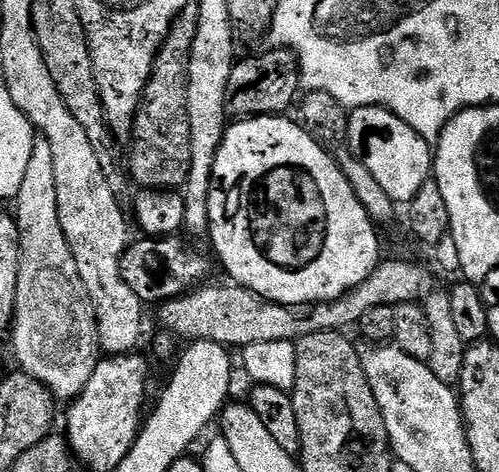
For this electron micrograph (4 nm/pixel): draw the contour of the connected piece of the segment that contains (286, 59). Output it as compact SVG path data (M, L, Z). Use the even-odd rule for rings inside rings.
M269 49L255 59L235 62L232 77L228 77L228 93L226 94L226 114L230 117L253 117L255 115L282 115L290 106L295 106L300 95L300 76L298 74L298 58L289 49Z

